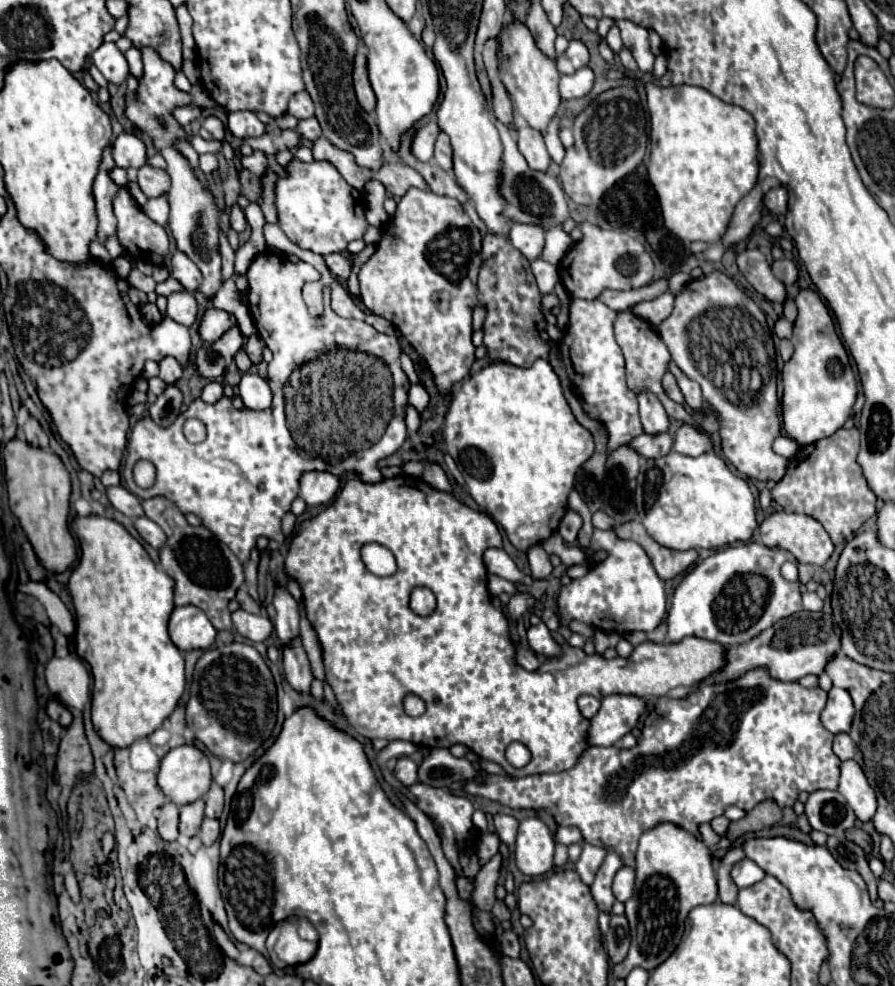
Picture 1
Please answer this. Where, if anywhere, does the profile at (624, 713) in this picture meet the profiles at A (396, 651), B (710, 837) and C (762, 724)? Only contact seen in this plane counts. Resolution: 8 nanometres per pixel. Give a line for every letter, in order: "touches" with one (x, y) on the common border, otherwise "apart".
A: touches (623, 693)
B: apart
C: touches (602, 746)

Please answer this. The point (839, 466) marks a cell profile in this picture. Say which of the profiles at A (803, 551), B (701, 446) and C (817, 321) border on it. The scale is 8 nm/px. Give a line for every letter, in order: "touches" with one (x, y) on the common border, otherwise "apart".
A: touches (815, 519)
B: apart
C: touches (825, 437)

